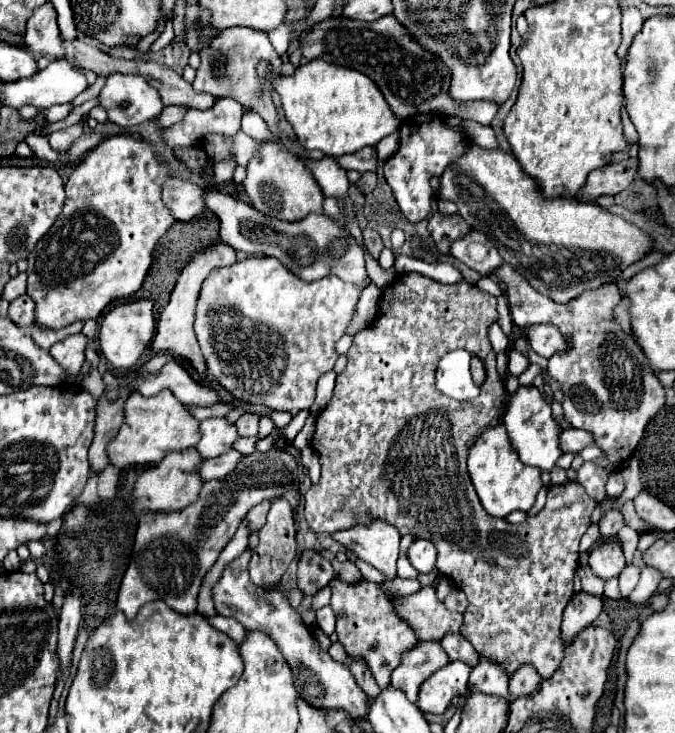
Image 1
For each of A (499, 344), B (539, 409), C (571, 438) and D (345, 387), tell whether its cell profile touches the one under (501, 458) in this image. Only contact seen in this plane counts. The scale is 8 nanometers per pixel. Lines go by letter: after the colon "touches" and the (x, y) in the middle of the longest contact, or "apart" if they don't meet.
A: apart
B: touches (516, 449)
C: apart
D: touches (470, 477)

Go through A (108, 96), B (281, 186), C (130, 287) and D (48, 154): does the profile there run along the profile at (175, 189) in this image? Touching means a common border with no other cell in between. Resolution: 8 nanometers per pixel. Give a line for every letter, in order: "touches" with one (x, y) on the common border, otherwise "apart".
A: apart
B: apart
C: touches (164, 202)
D: apart

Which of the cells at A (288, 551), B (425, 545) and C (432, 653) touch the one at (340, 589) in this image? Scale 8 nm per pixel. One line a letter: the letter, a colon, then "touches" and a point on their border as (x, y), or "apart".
A: apart
B: apart
C: touches (400, 660)

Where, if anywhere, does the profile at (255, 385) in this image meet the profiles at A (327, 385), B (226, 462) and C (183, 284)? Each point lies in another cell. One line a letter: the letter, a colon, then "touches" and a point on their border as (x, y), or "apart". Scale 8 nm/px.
A: touches (316, 385)
B: apart
C: touches (195, 310)

